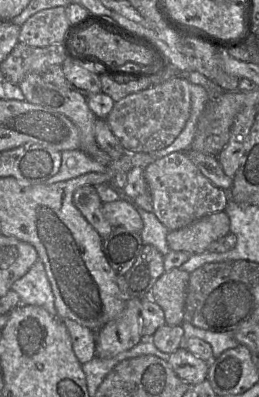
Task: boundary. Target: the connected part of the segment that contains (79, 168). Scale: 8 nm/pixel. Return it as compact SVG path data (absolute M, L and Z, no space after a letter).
M81 149L64 150L59 172L47 179L43 184L54 184L76 178L89 172L105 172L106 165L96 161Z

